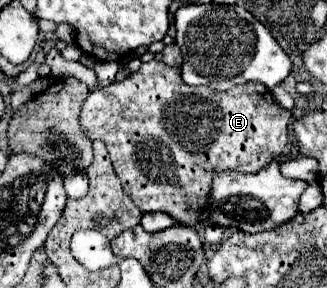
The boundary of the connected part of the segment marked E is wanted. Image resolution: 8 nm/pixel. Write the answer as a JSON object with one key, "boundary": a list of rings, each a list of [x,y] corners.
{"boundary":[[[159,60],[141,64],[141,68],[129,74],[125,80],[91,92],[81,108],[79,120],[91,142],[105,142],[113,170],[135,206],[141,212],[167,212],[181,224],[207,222],[207,194],[215,168],[259,172],[271,162],[273,156],[287,156],[291,152],[287,134],[291,110],[281,108],[263,84],[247,82],[231,88],[229,92],[217,92],[207,86],[195,88],[181,80],[179,68],[169,68]]]}

